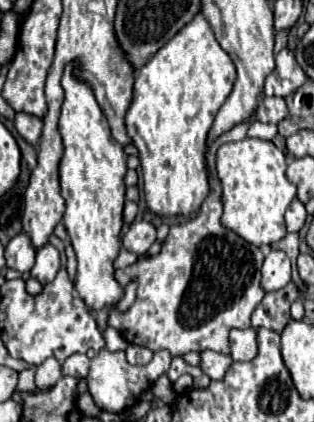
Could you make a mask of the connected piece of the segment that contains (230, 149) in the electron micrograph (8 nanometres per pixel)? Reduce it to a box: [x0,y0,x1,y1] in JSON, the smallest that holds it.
[215,138,297,246]

